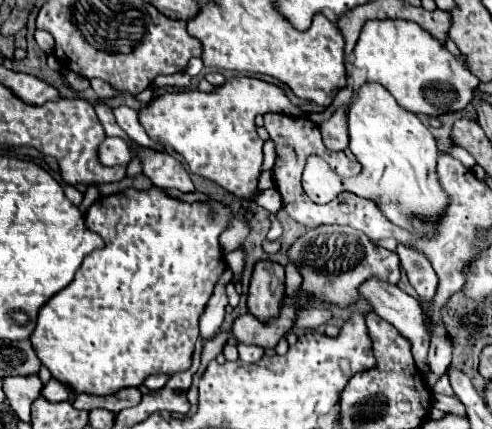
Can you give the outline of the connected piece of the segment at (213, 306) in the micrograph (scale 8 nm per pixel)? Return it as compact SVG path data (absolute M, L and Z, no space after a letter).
M228 268L228 272L224 272L224 276L220 278L220 284L216 284L216 292L212 294L210 302L206 304L206 310L200 318L200 332L202 332L202 340L210 340L220 332L220 324L224 320L224 308L228 304L224 286L232 280L232 270Z

